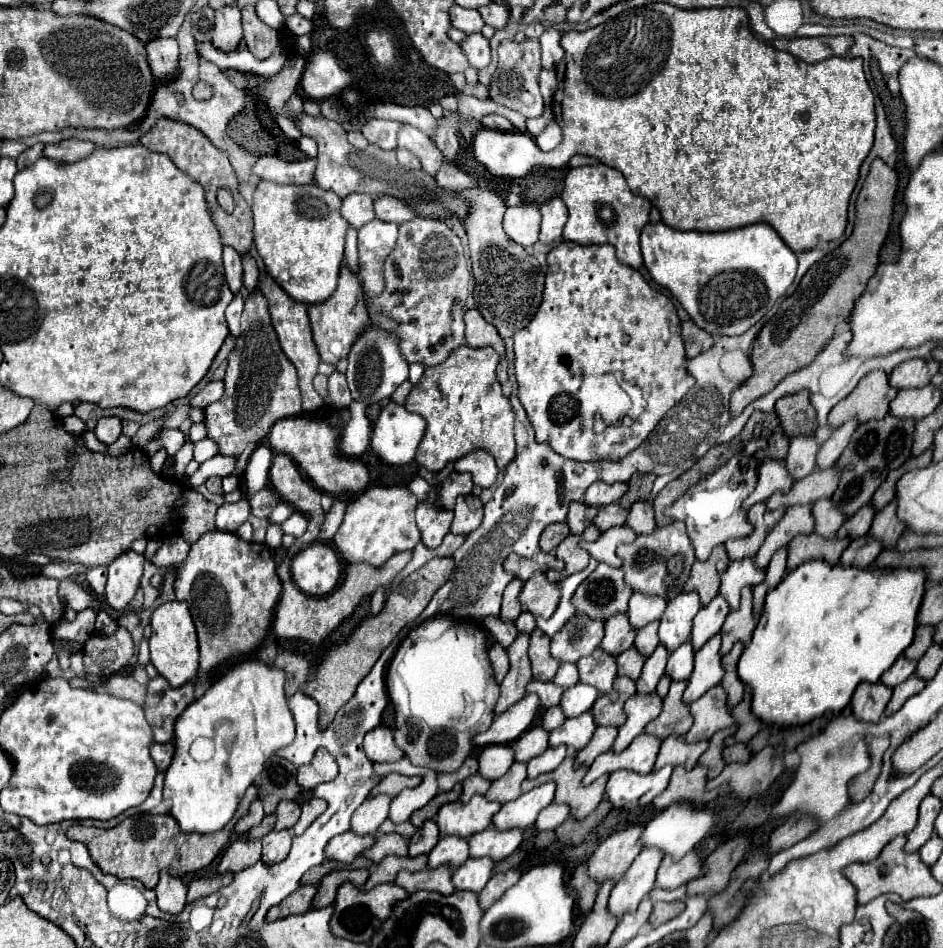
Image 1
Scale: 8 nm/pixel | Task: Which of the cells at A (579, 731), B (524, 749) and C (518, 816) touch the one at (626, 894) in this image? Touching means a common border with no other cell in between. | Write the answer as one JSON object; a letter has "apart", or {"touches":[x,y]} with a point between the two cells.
{"A":"apart","B":"apart","C":"apart"}

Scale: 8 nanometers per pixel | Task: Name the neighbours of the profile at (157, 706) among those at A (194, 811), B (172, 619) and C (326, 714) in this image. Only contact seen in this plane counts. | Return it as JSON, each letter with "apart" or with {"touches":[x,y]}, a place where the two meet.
{"A":{"touches":[178,717]},"B":{"touches":[172,685]},"C":"apart"}

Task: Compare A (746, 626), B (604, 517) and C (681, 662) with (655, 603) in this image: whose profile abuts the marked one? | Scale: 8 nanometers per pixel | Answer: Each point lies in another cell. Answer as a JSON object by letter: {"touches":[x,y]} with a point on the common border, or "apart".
{"A":"apart","B":"apart","C":"apart"}

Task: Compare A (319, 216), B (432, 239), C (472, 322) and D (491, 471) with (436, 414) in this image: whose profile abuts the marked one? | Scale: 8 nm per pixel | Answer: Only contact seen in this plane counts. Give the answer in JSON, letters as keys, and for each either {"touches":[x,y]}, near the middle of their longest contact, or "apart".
{"A":"apart","B":{"touches":[446,357]},"C":{"touches":[482,347]},"D":{"touches":[485,451]}}

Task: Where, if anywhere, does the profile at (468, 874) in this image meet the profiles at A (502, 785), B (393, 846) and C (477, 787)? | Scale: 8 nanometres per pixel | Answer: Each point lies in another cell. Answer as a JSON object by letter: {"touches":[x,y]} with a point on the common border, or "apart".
{"A":"apart","B":"apart","C":"apart"}

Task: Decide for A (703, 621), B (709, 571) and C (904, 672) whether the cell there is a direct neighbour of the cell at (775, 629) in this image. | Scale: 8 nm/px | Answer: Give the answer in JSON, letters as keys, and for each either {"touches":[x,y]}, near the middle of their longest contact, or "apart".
{"A":"apart","B":"apart","C":{"touches":[889,667]}}

